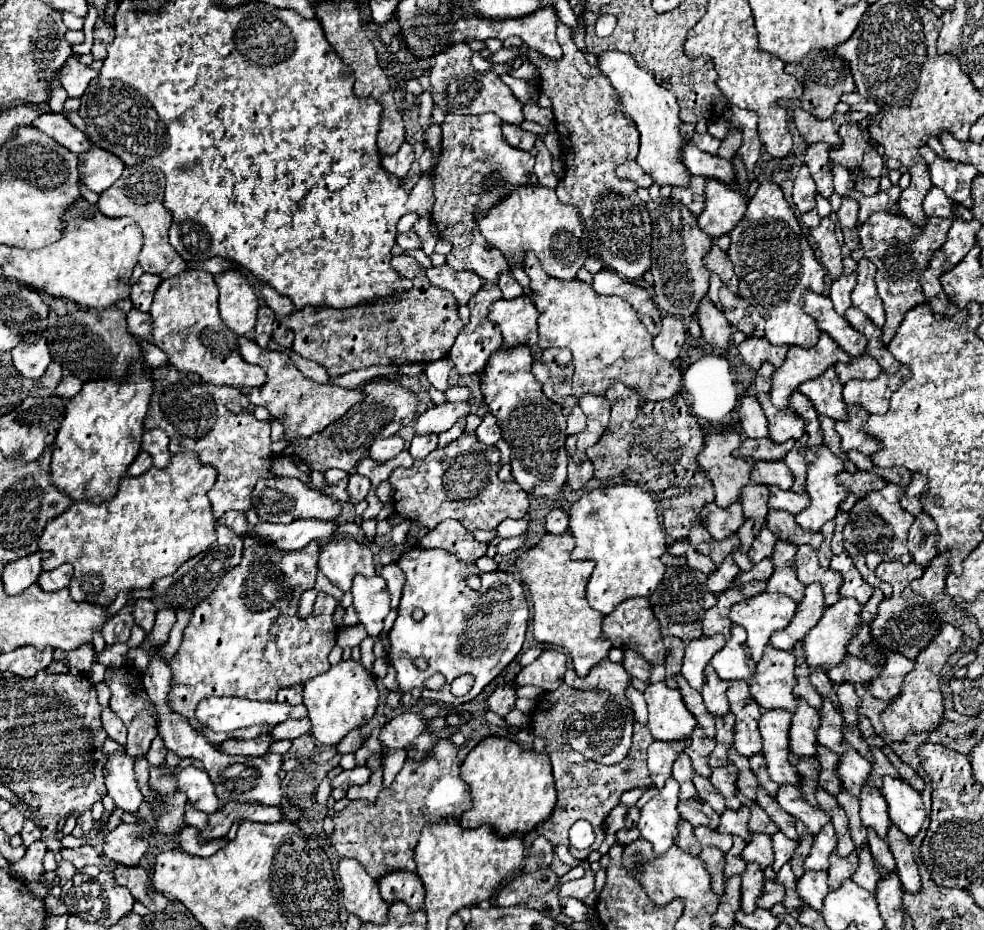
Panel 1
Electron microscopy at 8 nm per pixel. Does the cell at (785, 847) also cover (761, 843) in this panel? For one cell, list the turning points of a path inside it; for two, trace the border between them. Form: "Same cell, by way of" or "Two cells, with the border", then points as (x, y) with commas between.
Two cells, with the border (771, 835), (775, 856), (775, 860), (772, 864), (772, 867)

